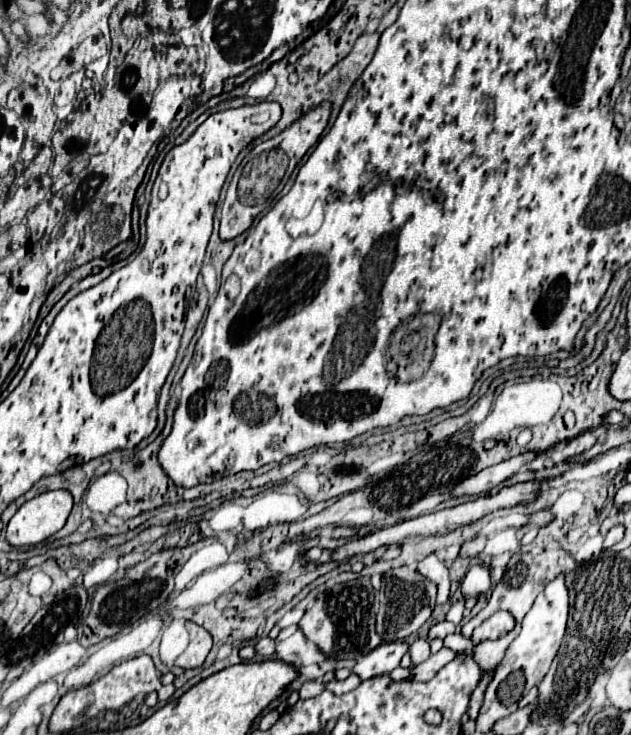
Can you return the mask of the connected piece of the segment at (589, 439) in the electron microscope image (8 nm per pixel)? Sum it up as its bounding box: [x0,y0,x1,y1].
[565,430,595,460]

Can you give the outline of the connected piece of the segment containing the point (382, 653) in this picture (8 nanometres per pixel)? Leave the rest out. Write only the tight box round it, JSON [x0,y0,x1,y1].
[353,642,407,678]

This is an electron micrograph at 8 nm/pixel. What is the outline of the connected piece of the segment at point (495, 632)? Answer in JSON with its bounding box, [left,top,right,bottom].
[471,612,515,642]

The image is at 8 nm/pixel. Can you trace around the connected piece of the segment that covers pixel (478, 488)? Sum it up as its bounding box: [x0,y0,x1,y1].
[451,452,537,496]

